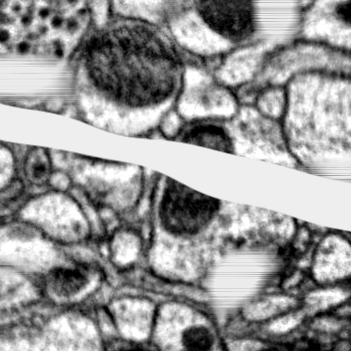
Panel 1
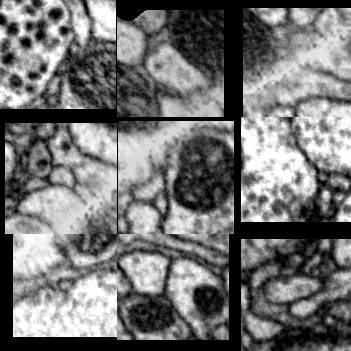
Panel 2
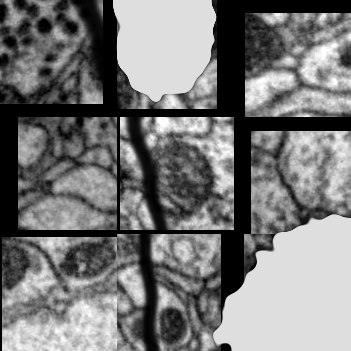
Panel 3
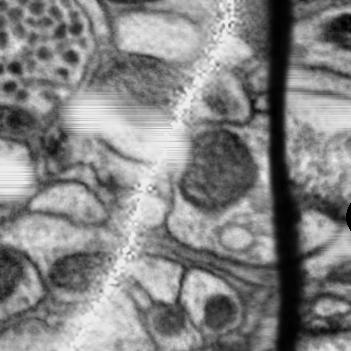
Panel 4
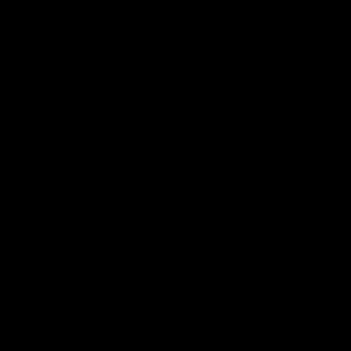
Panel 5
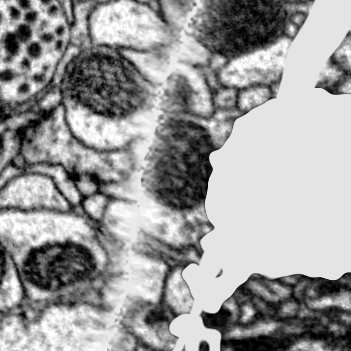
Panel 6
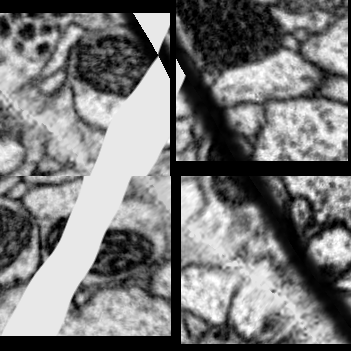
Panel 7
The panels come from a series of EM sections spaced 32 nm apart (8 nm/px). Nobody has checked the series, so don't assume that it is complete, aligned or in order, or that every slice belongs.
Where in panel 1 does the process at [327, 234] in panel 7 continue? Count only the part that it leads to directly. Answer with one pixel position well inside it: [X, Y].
[338, 260]

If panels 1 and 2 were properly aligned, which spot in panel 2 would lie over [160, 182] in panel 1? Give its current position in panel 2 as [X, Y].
[173, 161]

